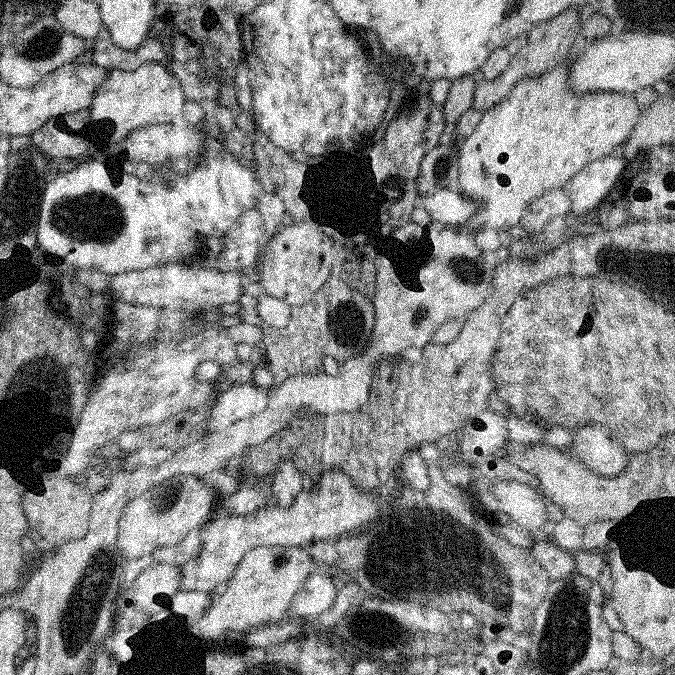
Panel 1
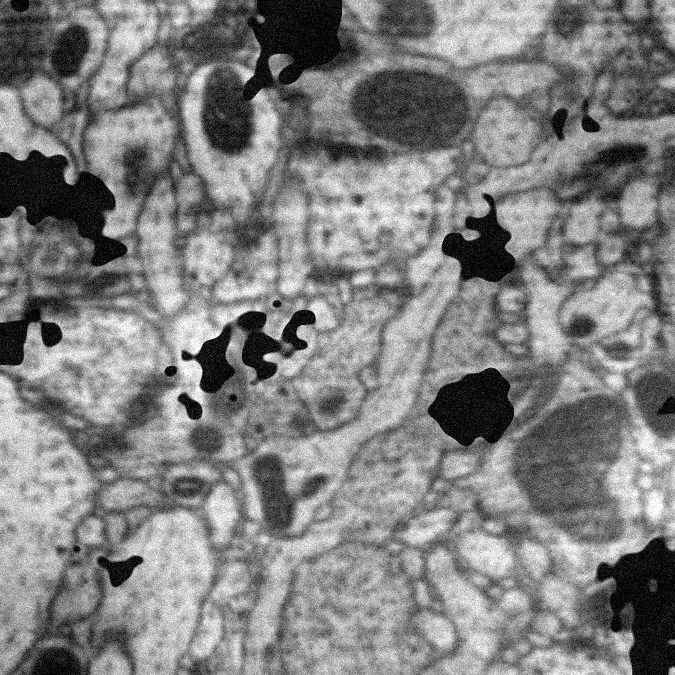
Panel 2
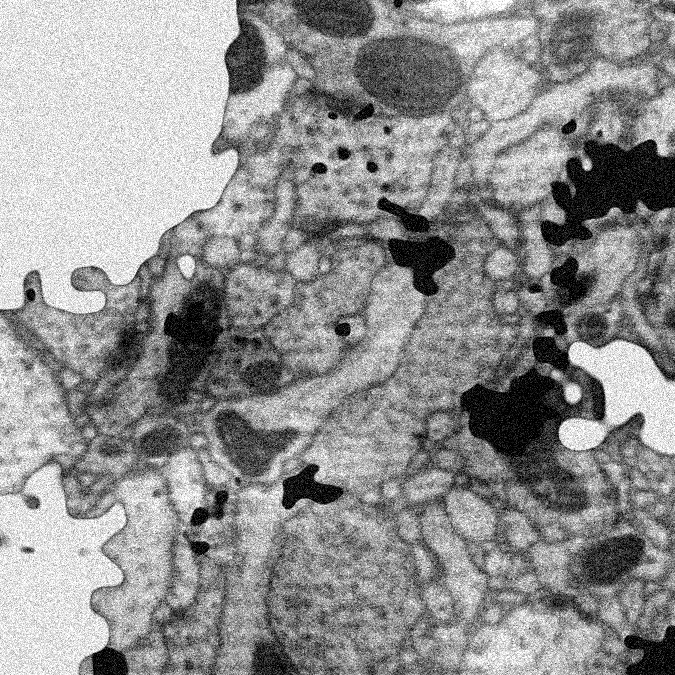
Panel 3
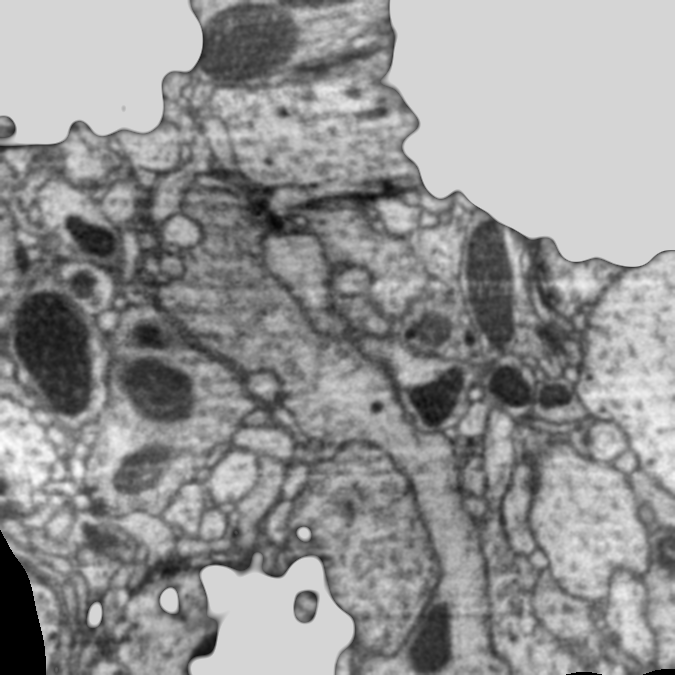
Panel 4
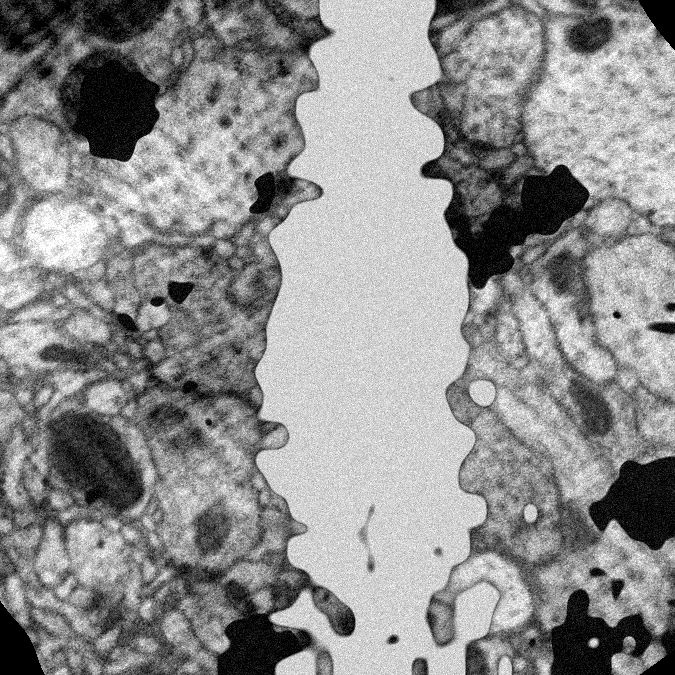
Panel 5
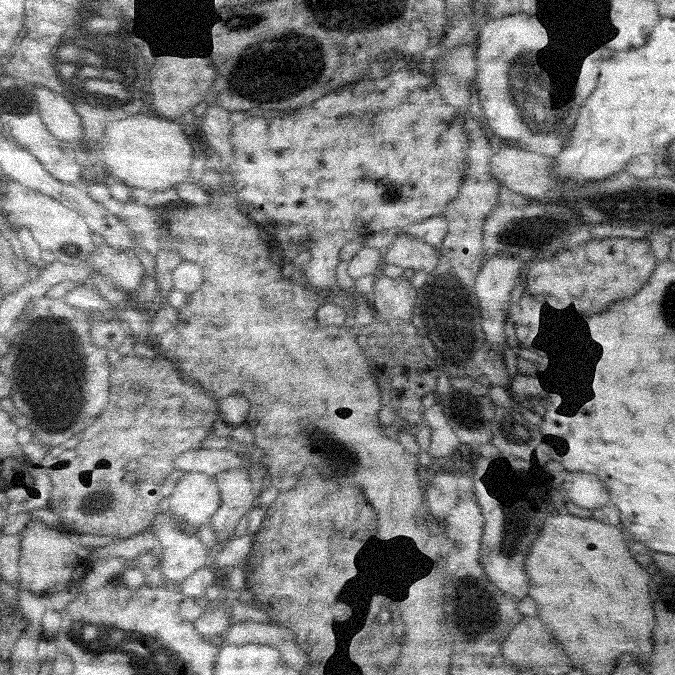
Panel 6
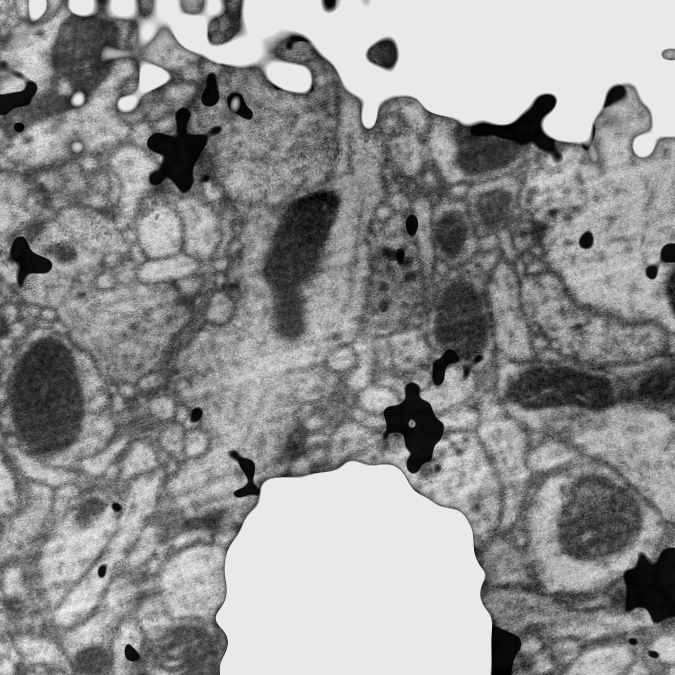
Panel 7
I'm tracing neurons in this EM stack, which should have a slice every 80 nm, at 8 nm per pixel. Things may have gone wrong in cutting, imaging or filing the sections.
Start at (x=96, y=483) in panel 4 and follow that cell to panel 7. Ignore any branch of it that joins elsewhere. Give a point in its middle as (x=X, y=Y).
(x=132, y=324)

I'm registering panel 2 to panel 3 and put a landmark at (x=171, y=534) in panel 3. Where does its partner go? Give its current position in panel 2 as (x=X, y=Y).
(x=199, y=578)

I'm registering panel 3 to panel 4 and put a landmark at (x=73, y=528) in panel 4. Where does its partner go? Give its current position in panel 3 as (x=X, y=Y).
(x=646, y=540)

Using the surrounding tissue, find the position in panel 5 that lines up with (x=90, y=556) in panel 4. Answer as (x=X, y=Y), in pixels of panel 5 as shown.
(x=214, y=632)

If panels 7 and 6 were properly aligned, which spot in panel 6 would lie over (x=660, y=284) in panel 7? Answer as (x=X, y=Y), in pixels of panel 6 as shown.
(x=652, y=313)

